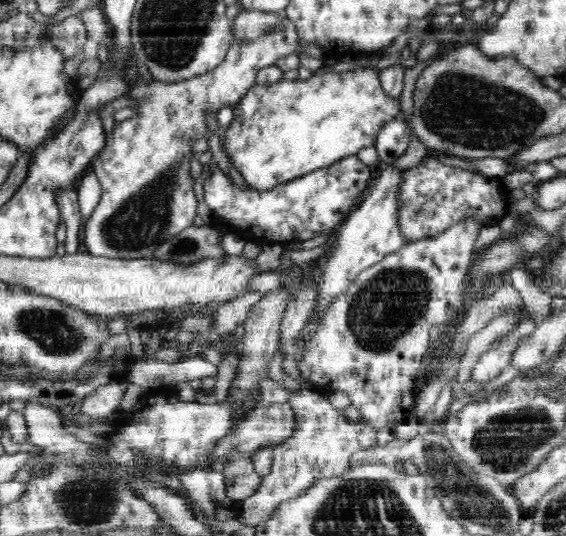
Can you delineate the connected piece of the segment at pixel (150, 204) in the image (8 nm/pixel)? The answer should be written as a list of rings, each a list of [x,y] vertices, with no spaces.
[[[286,18],[277,28],[263,36],[233,42],[225,60],[209,72],[180,81],[139,80],[137,84],[133,84],[129,98],[136,100],[137,116],[115,125],[108,135],[104,150],[91,164],[92,171],[102,186],[102,193],[84,226],[88,252],[95,256],[118,259],[151,257],[165,240],[193,226],[193,219],[199,213],[199,208],[193,191],[196,180],[189,174],[189,164],[191,158],[194,158],[191,144],[199,138],[206,138],[207,114],[217,114],[217,110],[227,104],[239,104],[245,94],[256,86],[257,72],[261,68],[275,65],[280,58],[299,50],[296,27]]]

